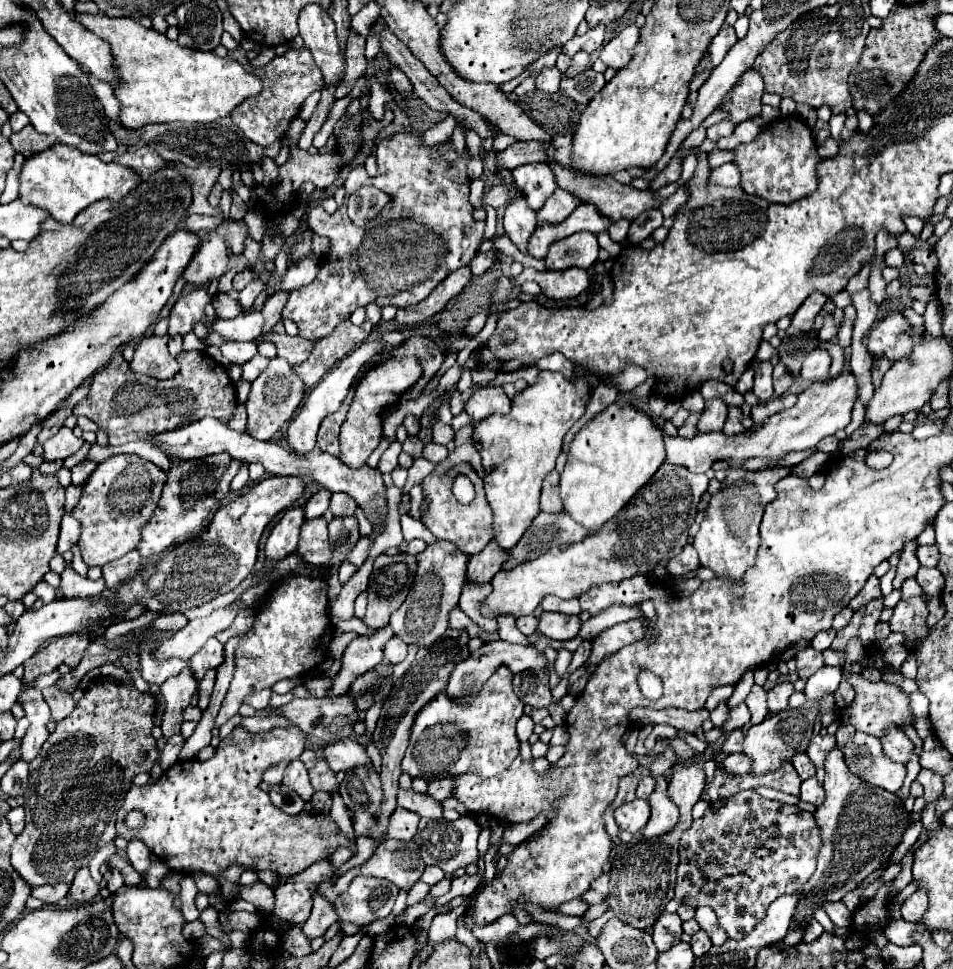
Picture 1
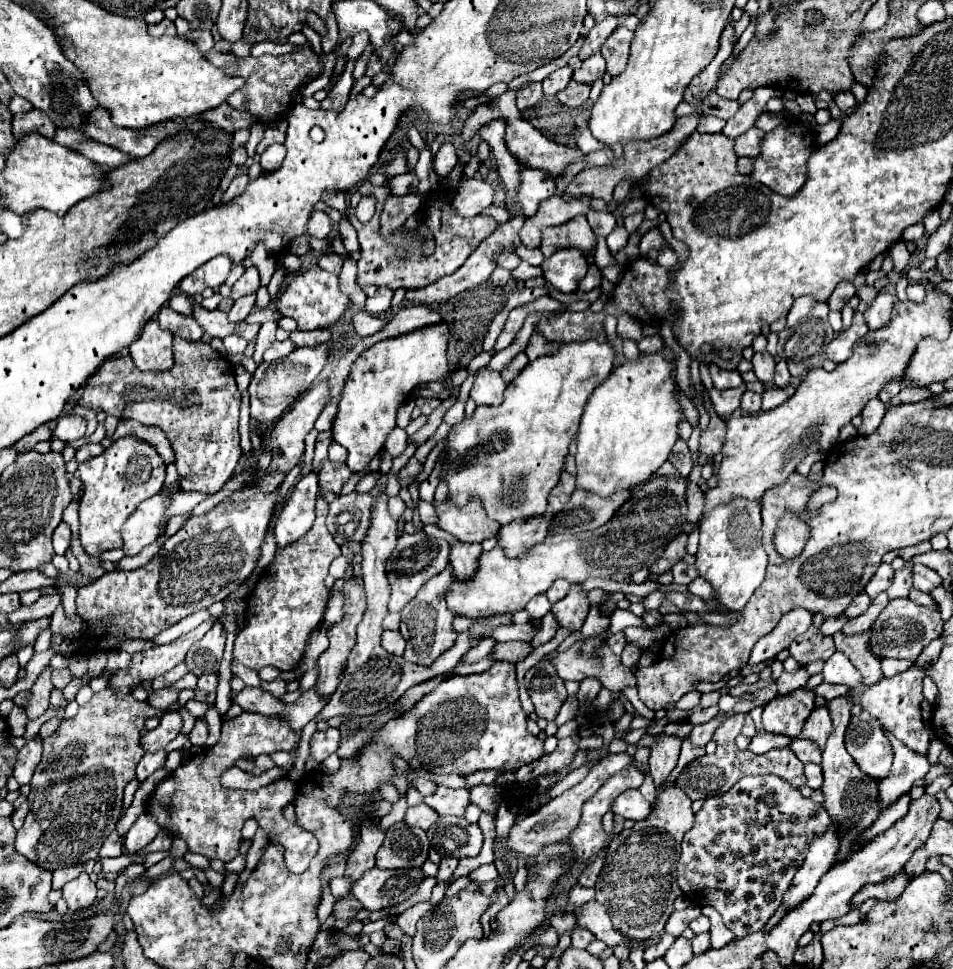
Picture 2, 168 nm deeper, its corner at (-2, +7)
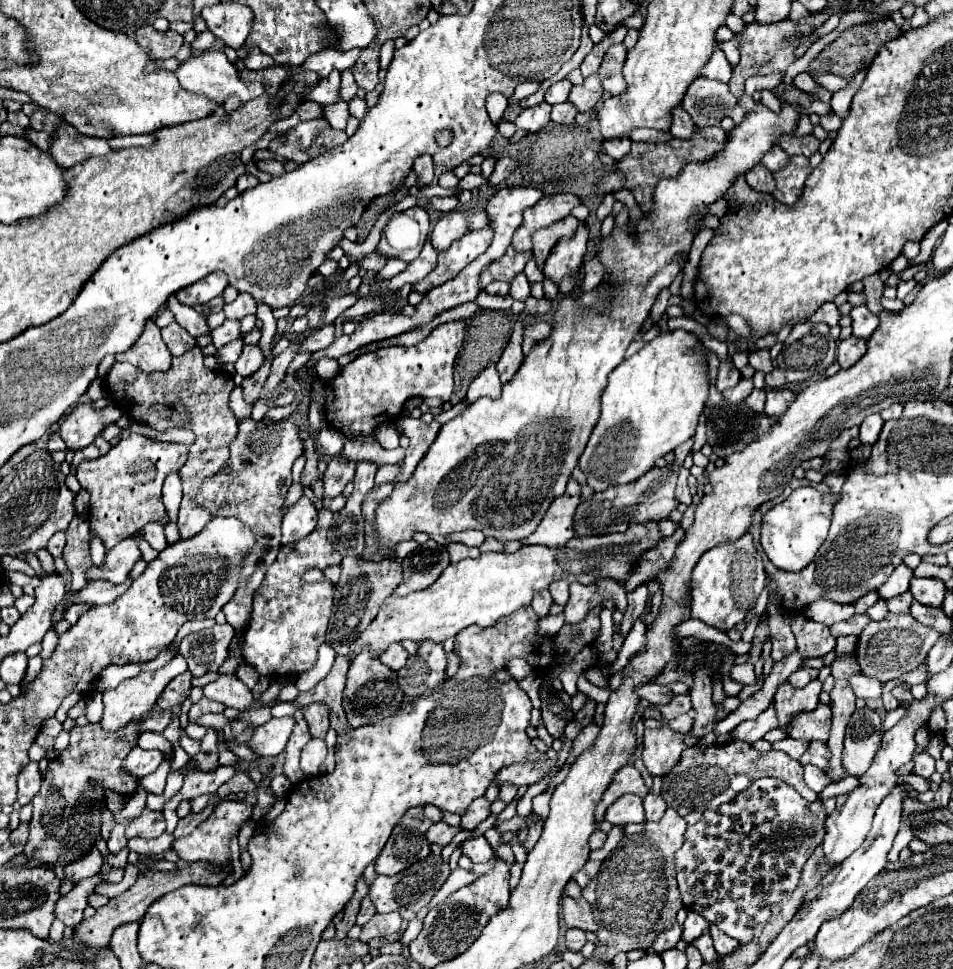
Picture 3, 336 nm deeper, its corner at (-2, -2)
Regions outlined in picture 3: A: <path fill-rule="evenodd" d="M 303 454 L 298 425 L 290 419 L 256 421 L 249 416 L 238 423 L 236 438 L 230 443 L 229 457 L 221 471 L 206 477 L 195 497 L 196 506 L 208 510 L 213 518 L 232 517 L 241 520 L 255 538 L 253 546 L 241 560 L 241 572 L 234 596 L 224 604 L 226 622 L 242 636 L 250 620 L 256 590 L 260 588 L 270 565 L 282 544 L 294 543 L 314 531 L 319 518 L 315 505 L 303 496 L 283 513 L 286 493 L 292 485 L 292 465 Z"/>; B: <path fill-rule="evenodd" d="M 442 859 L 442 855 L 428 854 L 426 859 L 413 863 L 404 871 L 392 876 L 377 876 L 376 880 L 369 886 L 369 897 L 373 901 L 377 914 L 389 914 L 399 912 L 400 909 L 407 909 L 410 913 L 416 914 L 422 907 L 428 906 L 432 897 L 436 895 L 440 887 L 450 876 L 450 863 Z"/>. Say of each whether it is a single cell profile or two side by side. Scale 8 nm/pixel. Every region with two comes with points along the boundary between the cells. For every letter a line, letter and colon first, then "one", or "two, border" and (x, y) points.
A: two, border (283, 514), (280, 522), (280, 540), (283, 543)
B: one

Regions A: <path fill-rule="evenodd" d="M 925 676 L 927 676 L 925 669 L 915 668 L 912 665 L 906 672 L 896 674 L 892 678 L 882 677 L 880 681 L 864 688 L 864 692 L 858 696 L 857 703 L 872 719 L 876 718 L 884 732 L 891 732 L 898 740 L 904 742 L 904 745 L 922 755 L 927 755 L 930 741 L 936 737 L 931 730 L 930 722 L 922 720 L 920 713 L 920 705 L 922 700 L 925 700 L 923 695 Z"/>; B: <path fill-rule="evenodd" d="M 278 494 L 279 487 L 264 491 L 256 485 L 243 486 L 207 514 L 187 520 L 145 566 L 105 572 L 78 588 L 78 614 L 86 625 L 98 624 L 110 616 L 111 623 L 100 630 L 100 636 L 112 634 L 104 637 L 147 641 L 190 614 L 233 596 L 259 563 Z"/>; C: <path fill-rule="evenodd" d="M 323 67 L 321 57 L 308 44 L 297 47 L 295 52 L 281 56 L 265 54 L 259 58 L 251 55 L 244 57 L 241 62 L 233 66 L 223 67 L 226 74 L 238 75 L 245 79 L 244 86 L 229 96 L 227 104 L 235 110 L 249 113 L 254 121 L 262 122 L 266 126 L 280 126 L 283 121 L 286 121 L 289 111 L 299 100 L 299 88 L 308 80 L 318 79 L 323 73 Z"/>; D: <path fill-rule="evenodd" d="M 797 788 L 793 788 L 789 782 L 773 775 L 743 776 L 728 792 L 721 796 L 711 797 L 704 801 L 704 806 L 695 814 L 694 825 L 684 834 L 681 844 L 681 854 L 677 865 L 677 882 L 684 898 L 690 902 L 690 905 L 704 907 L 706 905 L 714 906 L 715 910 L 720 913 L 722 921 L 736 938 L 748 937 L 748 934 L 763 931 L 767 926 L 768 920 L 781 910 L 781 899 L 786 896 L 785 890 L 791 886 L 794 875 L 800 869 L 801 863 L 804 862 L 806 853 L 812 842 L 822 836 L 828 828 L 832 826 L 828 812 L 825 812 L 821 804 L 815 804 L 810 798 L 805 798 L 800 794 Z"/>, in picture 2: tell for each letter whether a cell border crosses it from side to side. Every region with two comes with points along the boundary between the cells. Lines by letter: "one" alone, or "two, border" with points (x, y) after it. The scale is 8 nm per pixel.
A: one
B: one
C: one
D: one

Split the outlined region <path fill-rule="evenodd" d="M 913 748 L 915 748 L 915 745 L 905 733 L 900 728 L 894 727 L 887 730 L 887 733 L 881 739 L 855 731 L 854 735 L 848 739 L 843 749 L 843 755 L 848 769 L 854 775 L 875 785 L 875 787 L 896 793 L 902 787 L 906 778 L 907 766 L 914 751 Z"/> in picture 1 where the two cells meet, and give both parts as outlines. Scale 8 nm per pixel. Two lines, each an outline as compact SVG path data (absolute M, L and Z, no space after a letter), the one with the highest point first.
M894 727L887 730L885 736L881 737L881 742L885 756L894 763L908 766L915 745L900 728Z
M855 731L847 741L843 755L848 769L865 782L890 793L896 793L902 787L907 766L885 756L881 739Z

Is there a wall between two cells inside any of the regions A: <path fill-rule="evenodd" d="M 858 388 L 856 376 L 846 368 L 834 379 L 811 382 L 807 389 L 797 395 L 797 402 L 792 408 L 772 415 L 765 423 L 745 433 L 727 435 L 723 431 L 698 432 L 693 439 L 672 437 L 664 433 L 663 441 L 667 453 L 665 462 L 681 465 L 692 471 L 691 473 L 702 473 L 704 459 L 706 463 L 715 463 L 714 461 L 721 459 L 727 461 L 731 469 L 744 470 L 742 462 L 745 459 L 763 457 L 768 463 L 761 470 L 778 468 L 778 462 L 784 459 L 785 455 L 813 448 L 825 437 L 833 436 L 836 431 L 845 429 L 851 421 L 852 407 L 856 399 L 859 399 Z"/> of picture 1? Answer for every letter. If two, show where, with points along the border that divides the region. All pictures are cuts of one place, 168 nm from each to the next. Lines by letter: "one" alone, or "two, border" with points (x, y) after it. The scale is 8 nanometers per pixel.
A: one

